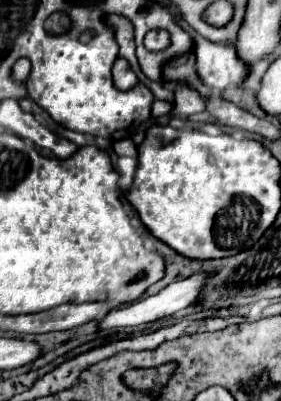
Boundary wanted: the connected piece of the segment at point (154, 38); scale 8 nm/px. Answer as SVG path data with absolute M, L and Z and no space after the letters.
M150 31L144 39L144 45L150 49L150 51L158 51L158 49L164 49L168 43L168 33L166 31Z

